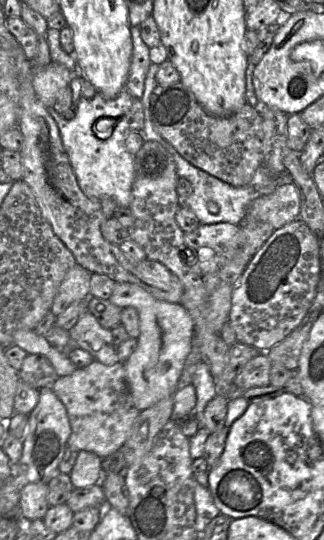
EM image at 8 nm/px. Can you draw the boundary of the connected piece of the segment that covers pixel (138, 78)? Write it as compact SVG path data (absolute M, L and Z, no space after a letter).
M131 26L133 44L130 68L125 88L133 98L141 98L144 90L145 78L150 66L149 49L143 42L139 26Z

